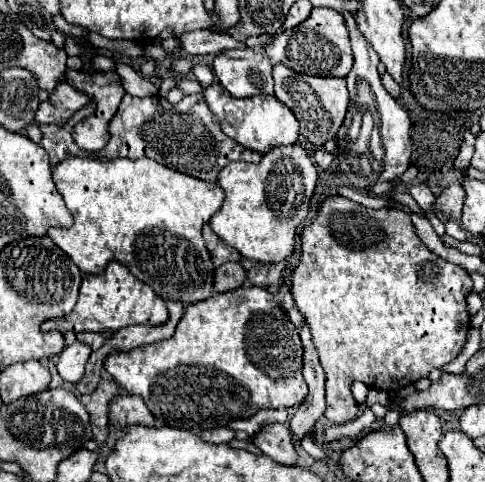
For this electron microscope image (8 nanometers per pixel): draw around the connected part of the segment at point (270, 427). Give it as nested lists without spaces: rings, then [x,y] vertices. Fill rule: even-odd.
[[[264,424],[262,430],[252,436],[252,444],[260,448],[262,454],[270,456],[272,460],[284,466],[292,466],[298,458],[292,444],[292,434],[284,424]]]

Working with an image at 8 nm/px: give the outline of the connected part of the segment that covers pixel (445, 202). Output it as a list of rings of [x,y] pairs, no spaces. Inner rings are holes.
[[[450,184],[446,190],[442,190],[442,194],[436,198],[436,204],[434,204],[436,216],[442,222],[460,220],[462,206],[464,206],[464,194],[466,192],[460,184]]]

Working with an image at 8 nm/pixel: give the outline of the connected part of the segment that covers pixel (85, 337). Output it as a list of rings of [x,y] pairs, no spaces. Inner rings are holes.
[[[82,332],[80,336],[76,336],[80,342],[84,342],[84,344],[88,344],[92,350],[98,350],[102,344],[104,344],[104,334],[98,334],[98,332]]]

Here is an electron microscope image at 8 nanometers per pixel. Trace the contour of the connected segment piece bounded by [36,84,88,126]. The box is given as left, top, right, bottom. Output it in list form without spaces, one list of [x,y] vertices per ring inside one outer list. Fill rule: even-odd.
[[[60,84],[58,88],[54,88],[50,98],[40,104],[36,122],[62,126],[76,110],[82,108],[82,106],[74,106],[76,102],[80,102],[84,106],[88,102],[88,96],[84,92],[76,92],[76,88],[70,84]]]

